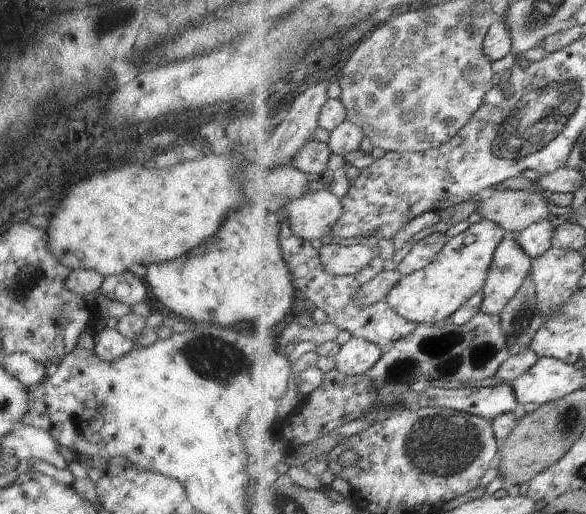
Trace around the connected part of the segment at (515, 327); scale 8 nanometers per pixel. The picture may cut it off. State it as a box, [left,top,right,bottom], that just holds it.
[500,272,544,356]

